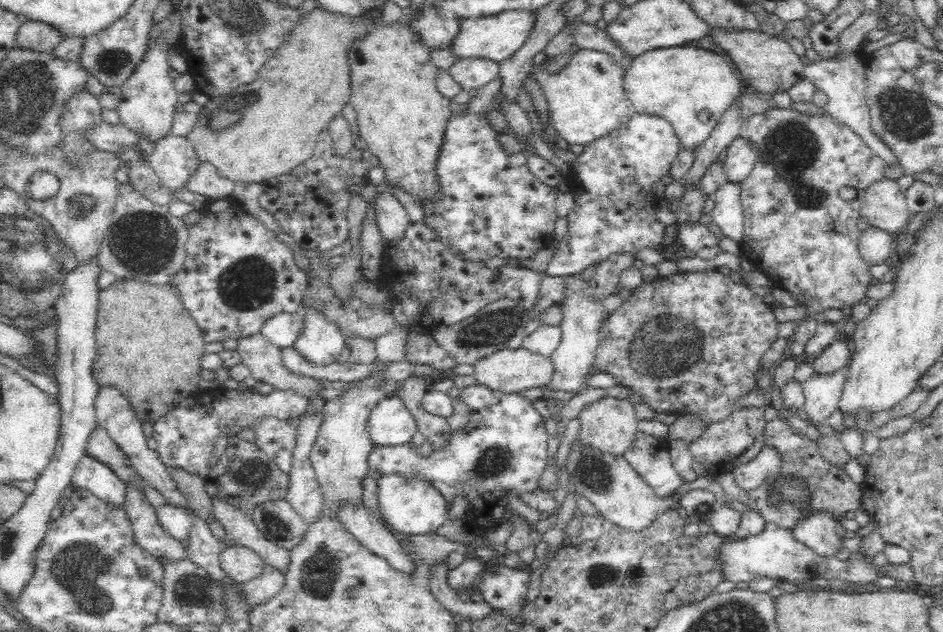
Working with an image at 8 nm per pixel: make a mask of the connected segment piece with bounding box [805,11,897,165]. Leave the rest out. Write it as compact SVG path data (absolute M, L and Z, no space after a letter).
M864 12L854 24L850 24L839 35L839 47L841 54L839 59L833 59L831 62L826 62L818 58L814 58L813 62L805 68L805 76L810 80L816 88L822 90L829 98L828 104L825 106L827 114L834 117L836 120L843 122L849 126L854 133L862 138L862 141L874 151L888 165L896 165L896 157L886 144L872 132L870 129L869 108L866 102L866 85L865 85L865 66L864 60L858 55L858 49L866 42L866 36L874 29L879 28L881 14L869 14Z

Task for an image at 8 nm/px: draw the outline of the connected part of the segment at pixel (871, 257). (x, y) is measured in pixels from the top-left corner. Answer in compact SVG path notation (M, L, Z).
M872 226L861 231L858 239L859 253L870 265L884 263L891 256L893 246L890 233Z

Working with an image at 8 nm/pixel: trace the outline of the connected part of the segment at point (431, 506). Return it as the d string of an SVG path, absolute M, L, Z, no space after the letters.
M392 472L377 482L378 503L384 519L398 531L421 535L435 532L448 519L448 503L440 490L428 483L422 475L408 477L408 474Z

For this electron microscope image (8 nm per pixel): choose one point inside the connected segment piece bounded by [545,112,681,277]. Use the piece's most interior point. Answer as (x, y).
(616, 213)

